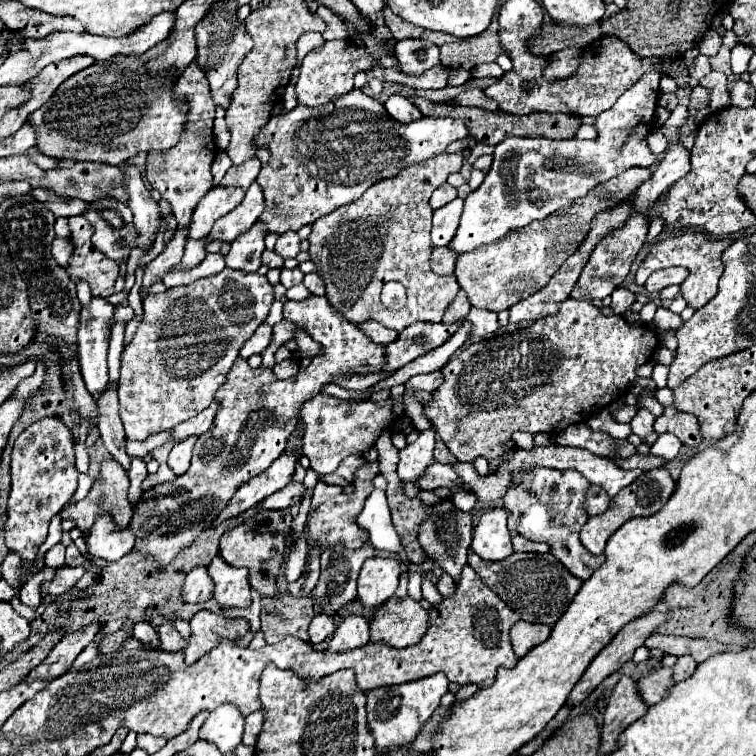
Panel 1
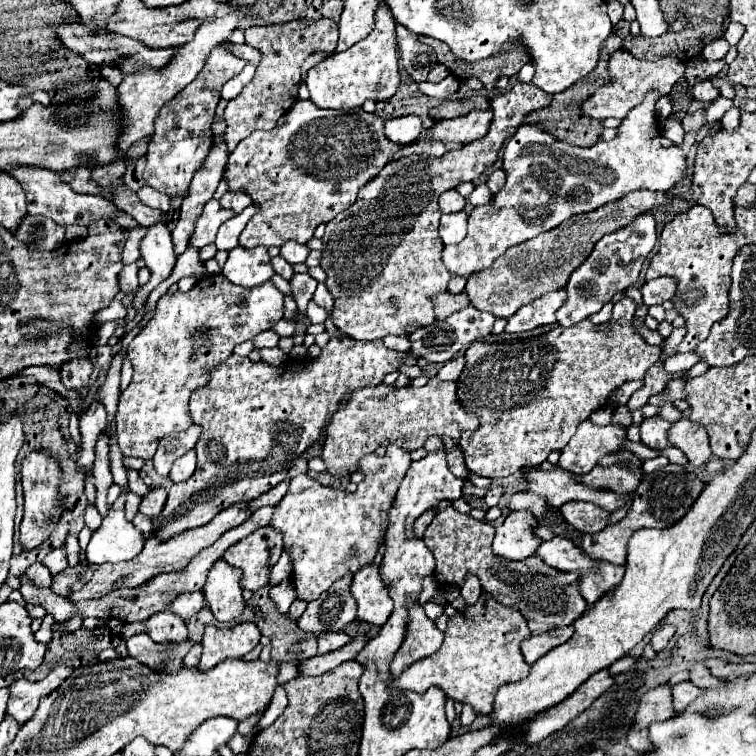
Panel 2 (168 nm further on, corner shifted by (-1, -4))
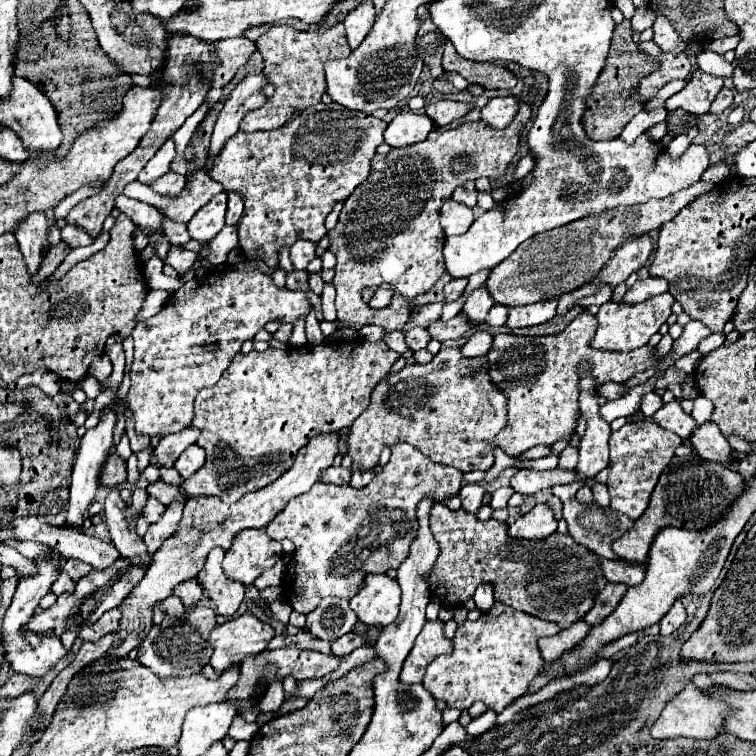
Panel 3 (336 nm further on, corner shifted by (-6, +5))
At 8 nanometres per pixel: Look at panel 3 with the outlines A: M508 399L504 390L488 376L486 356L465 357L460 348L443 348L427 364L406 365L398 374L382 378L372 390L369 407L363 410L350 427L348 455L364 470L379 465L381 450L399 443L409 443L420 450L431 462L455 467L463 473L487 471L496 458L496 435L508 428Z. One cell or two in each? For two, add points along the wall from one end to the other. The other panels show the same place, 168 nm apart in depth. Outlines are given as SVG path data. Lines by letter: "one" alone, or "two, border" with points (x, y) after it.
A: one

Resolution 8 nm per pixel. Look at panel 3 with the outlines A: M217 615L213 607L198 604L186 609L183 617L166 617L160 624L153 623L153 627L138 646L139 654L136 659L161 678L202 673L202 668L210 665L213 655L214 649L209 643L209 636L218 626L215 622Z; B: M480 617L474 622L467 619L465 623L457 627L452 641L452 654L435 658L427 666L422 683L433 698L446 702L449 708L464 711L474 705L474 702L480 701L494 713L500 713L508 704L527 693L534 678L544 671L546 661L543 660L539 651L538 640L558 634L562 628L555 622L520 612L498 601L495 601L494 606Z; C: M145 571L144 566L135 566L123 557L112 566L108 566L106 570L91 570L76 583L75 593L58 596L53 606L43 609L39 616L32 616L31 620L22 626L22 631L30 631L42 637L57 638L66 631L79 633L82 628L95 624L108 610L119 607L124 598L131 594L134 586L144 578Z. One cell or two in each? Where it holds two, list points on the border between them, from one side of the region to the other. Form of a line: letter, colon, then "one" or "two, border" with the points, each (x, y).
A: one
B: one
C: one

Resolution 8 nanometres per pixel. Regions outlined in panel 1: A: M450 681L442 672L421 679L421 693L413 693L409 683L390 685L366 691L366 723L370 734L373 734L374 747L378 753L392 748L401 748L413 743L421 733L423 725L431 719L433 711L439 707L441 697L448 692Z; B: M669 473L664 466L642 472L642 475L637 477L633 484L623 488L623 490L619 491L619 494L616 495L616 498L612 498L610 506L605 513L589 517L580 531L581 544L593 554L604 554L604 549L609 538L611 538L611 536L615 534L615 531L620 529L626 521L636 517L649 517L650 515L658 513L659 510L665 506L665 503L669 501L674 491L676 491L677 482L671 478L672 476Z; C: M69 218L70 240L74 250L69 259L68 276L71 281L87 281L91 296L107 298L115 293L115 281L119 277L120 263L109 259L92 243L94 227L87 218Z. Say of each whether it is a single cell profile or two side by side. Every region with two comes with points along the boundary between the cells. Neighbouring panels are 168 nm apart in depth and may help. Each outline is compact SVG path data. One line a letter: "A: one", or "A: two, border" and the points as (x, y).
A: one
B: one
C: one

